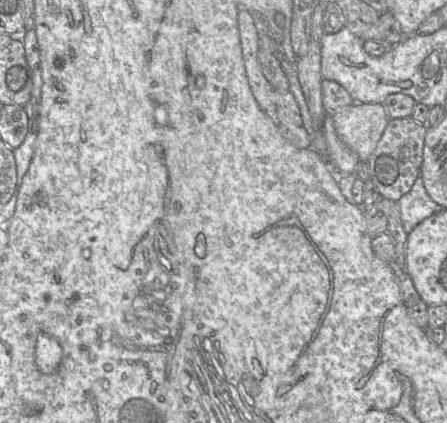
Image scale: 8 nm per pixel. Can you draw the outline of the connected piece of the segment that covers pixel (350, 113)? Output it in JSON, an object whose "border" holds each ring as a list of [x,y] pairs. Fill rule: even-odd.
{"border":[[[353,103],[338,111],[327,111],[327,114],[332,116],[339,139],[358,155],[360,161],[367,161],[374,152],[390,119],[383,103]]]}

